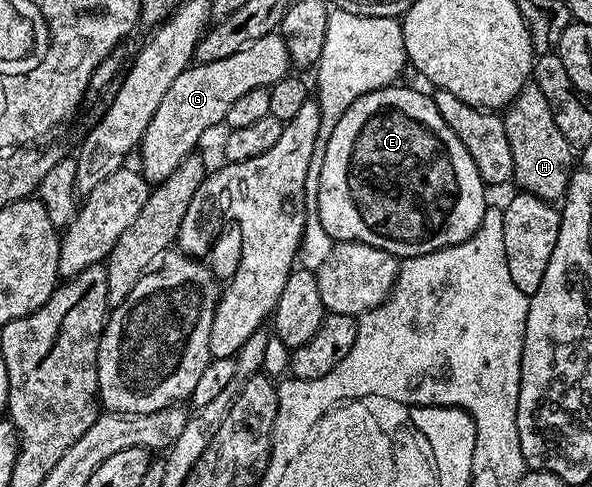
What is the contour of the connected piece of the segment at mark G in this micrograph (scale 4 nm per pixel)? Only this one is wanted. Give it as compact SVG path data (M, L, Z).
M278 34L258 38L240 52L230 54L230 58L189 65L166 90L161 105L146 126L146 134L142 134L138 149L140 175L152 186L170 178L185 158L197 151L196 143L212 127L223 123L226 111L230 110L235 99L248 90L271 87L271 84L289 75L291 66L286 42Z

